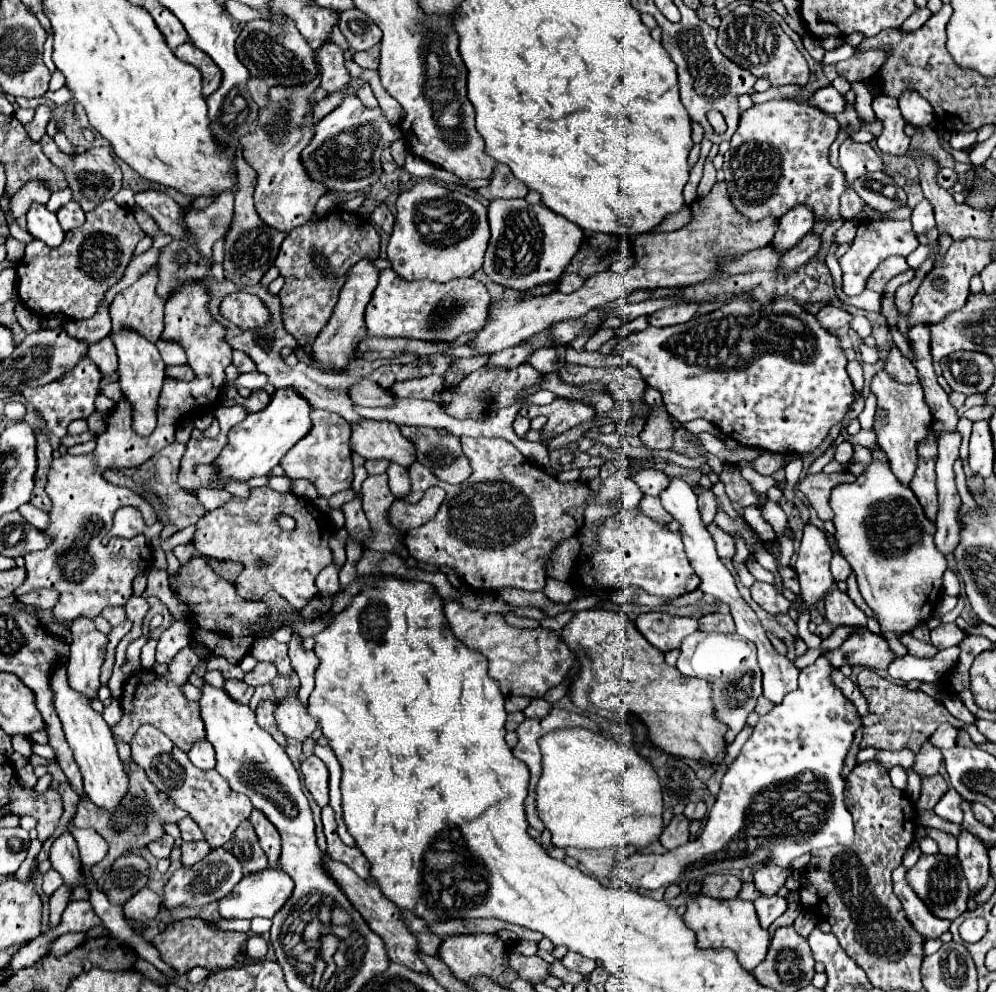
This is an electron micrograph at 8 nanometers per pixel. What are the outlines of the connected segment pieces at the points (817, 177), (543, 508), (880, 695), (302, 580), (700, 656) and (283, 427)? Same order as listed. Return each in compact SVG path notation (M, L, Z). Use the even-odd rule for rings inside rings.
M774 99L768 103L752 105L742 113L738 129L730 141L730 149L724 153L724 175L732 205L742 213L748 221L762 221L766 217L780 219L796 205L806 205L814 213L816 223L832 225L842 219L840 215L840 197L846 191L846 179L840 169L830 163L828 149L838 135L840 123L820 111L818 107L800 105L792 99Z
M462 437L462 451L472 463L472 475L460 485L450 485L436 479L436 475L424 463L412 463L408 467L410 493L404 497L404 501L418 503L428 487L442 487L446 491L446 499L442 501L434 519L406 533L404 543L410 555L418 561L436 561L436 565L456 569L462 581L472 589L498 591L502 587L520 587L526 591L544 591L546 563L558 543L576 535L578 525L570 511L584 505L588 497L592 497L590 487L582 481L556 481L542 467L526 461L524 455L504 439Z
M864 669L858 675L858 687L870 703L870 713L862 717L864 737L860 747L876 747L888 751L900 751L908 747L912 751L920 751L922 743L938 729L940 723L950 721L952 725L956 725L956 729L961 729L965 725L950 715L938 699L926 695L924 691L910 691L906 685L896 685L870 669Z
M252 487L248 497L232 497L222 507L206 511L196 527L194 543L202 555L244 563L244 570L236 580L236 590L247 601L257 601L274 589L296 609L302 609L310 597L318 595L314 585L316 575L332 563L328 541L334 527L328 515L318 513L314 503L306 505L302 497L280 493L270 487ZM276 513L290 513L296 519L296 531L280 531L274 523Z
M698 631L696 635L688 635L680 645L680 657L676 663L678 671L686 677L702 677L710 683L714 691L716 715L720 721L728 723L728 743L740 733L746 725L748 713L756 707L758 697L762 695L760 687L760 665L756 659L756 647L752 641L740 635L726 635L726 633L712 633L712 631Z
M292 387L278 389L272 395L272 401L268 407L256 413L248 413L248 417L232 427L232 433L228 433L228 445L220 453L216 465L220 469L220 479L216 487L222 487L228 477L246 481L250 477L264 477L270 473L272 467L280 463L280 459L292 449L302 437L308 435L312 429L312 405L308 399L298 395Z

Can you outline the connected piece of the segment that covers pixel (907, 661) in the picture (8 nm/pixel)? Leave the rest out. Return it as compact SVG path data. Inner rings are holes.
M958 647L941 650L932 659L920 659L920 657L914 657L914 655L904 655L904 657L894 659L890 663L888 675L892 679L904 681L904 683L908 683L912 679L932 683L932 681L938 681L942 677L946 667L952 669L958 663L958 655L960 655Z

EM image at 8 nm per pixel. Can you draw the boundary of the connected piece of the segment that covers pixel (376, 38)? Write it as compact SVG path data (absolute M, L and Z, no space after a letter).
M358 9L344 11L340 15L340 31L354 51L366 51L378 45L382 39L380 27Z

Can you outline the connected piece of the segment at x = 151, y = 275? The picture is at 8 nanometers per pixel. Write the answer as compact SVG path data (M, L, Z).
M152 265L132 287L114 297L110 303L112 331L118 331L118 327L130 327L140 331L152 343L160 339L164 329L162 315L166 301L156 293L156 285L158 269Z

